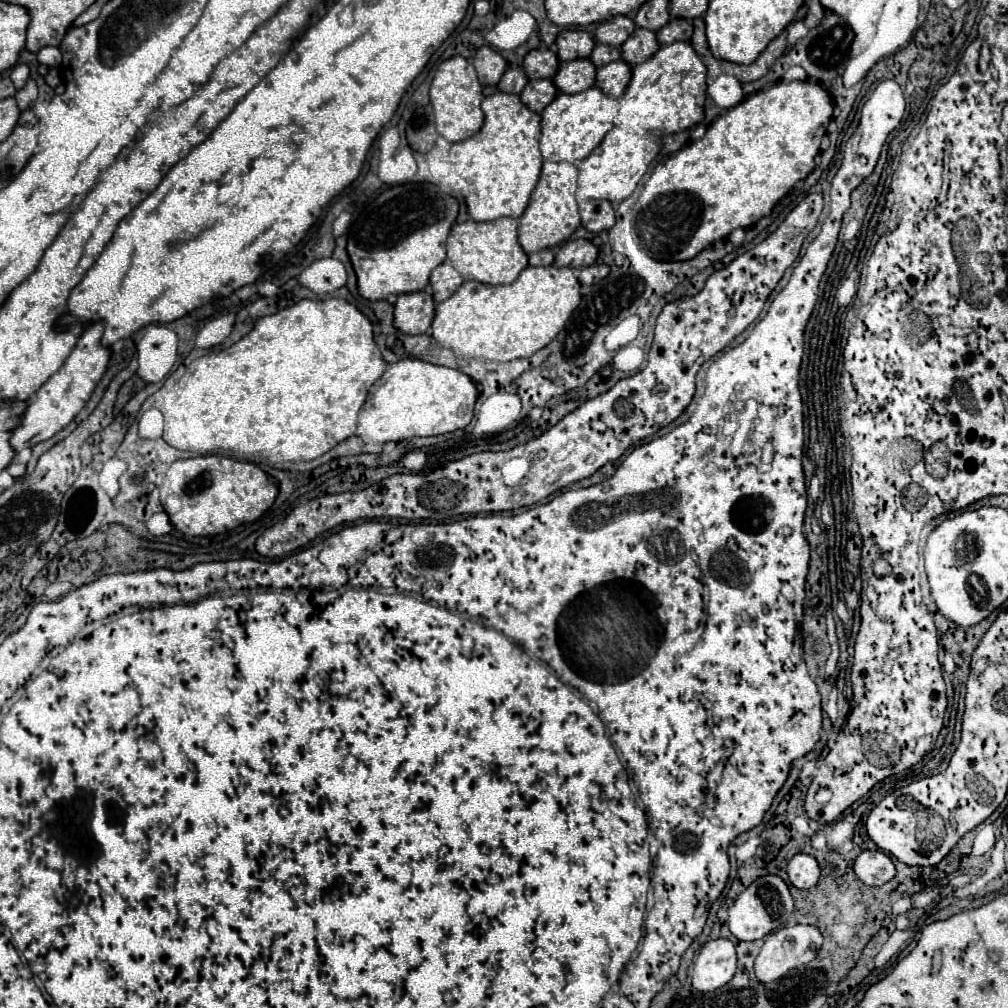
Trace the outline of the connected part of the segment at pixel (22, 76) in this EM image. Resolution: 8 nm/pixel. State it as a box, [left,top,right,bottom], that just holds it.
[10,65,30,89]

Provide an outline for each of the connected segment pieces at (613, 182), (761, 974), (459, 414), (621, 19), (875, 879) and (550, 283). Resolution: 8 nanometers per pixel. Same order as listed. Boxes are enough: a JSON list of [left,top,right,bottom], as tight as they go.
[[576,127,660,205],[754,925,822,983],[356,359,476,443],[594,15,636,45],[854,851,896,885],[432,267,580,361]]

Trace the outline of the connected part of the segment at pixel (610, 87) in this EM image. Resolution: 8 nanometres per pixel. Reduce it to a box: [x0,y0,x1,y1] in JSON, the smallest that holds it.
[596,59,632,99]

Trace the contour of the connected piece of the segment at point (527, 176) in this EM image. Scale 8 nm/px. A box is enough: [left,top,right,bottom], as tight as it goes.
[428,93,542,221]

